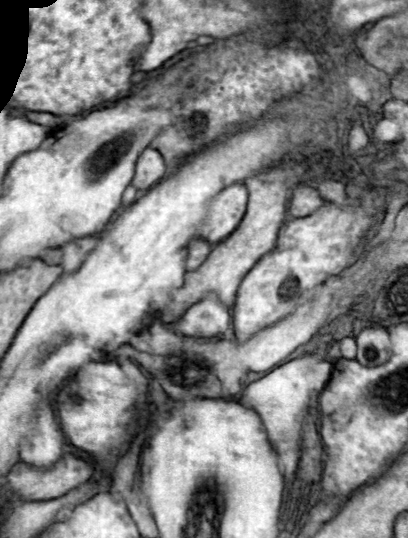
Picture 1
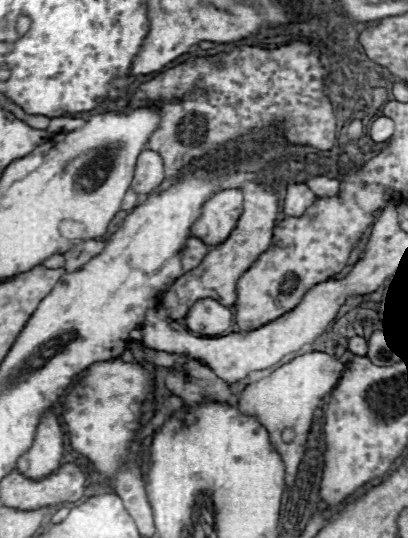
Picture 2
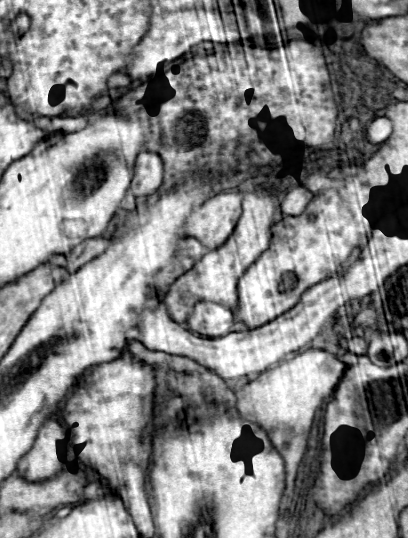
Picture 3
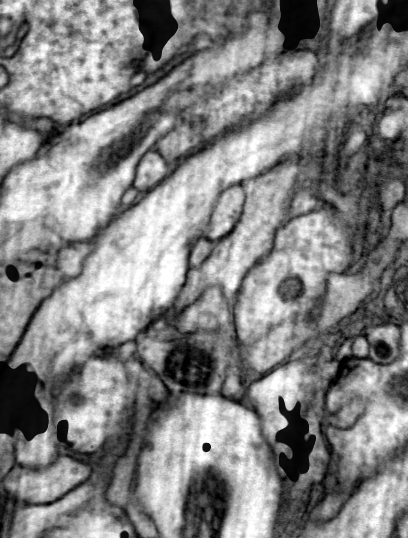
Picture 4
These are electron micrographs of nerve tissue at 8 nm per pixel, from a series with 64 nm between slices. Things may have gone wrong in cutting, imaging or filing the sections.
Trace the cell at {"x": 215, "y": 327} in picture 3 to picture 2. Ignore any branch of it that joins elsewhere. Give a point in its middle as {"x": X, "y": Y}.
{"x": 208, "y": 316}

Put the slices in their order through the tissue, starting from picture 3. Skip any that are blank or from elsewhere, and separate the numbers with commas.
3, 2, 1, 4

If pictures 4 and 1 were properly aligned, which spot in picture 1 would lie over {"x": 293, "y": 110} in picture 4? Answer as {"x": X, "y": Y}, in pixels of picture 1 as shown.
{"x": 294, "y": 108}

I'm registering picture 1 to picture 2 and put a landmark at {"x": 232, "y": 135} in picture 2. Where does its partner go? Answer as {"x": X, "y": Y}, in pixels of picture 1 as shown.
{"x": 234, "y": 132}

